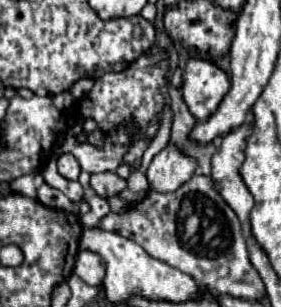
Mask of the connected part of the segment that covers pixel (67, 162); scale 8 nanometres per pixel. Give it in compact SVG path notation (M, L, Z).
M62 154L58 158L58 172L68 178L68 180L78 180L80 174L80 164L76 162L76 158L72 154Z

